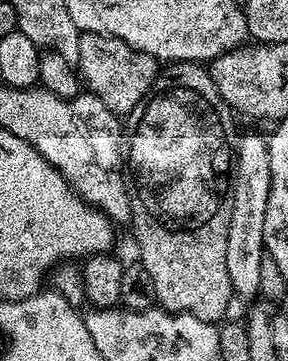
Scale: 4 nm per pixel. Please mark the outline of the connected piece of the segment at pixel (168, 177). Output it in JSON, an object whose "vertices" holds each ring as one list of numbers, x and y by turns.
{"vertices":[[170,63,161,70,142,103,129,113,128,121,134,126,128,129,128,148,124,153,129,181,126,187,130,196,129,224,134,225,134,241,142,256,140,264,152,275,157,304,169,313,187,313,215,323,227,316,226,308,235,296,225,262,234,191,232,139,230,143,233,119,230,106,224,103,216,83,212,83,201,64]]}

